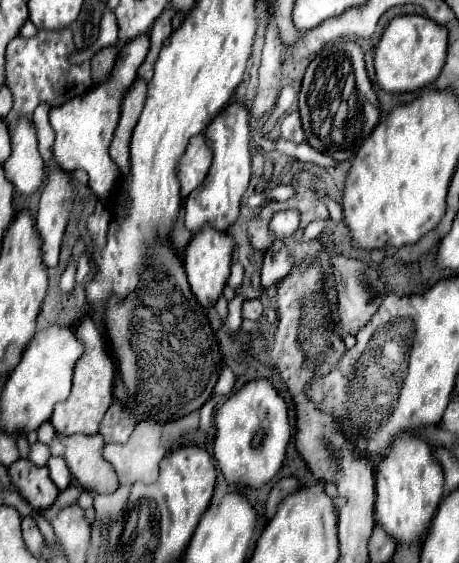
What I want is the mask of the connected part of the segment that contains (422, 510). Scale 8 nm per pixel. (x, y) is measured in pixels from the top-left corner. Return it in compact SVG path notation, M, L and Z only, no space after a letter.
M400 433L400 437L392 441L392 449L388 449L376 465L376 519L390 537L412 543L428 531L442 499L442 489L442 465L434 457L432 447L416 433Z

